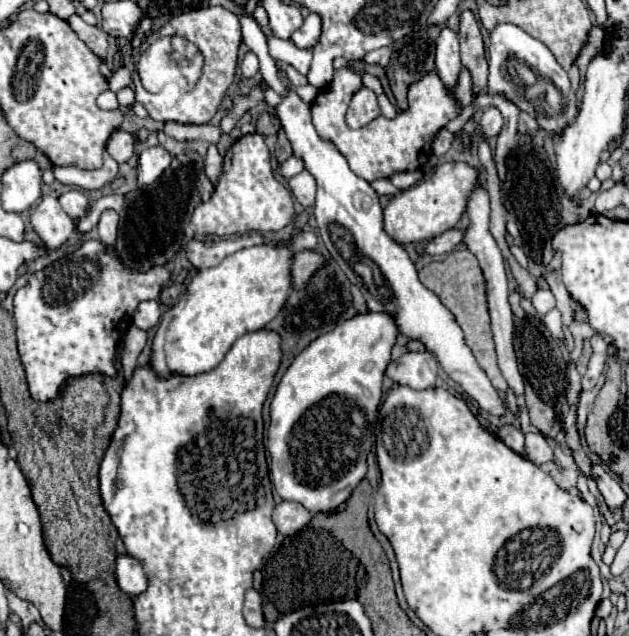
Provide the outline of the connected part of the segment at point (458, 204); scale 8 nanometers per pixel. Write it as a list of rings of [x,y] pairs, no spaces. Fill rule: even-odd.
[[[462,161],[442,163],[416,187],[400,191],[390,199],[384,209],[384,229],[402,245],[430,241],[460,221],[460,217],[466,213],[468,197],[478,185],[482,185],[482,173],[476,167]]]

